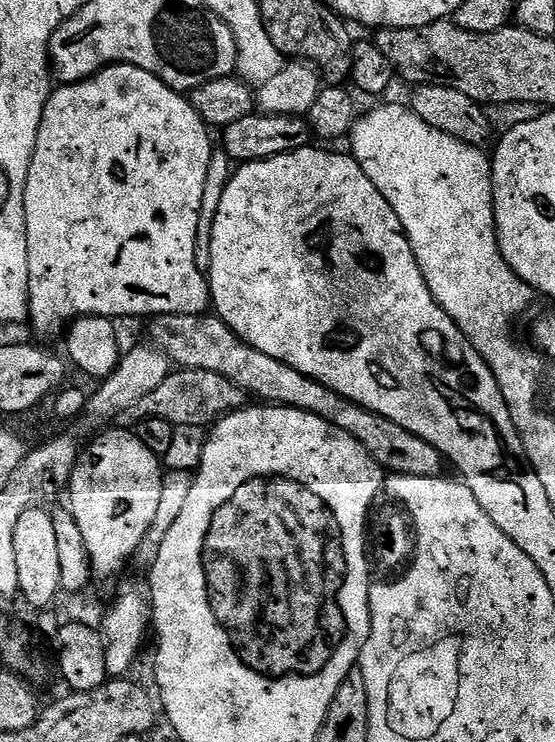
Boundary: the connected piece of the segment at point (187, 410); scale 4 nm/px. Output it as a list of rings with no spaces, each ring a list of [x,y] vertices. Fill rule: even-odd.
[[[180,368],[169,371],[166,382],[158,386],[152,393],[146,394],[139,402],[134,402],[130,410],[126,410],[118,417],[124,426],[135,426],[141,420],[162,418],[173,426],[198,426],[207,429],[209,426],[228,416],[246,404],[246,393],[230,378],[222,378],[222,374],[214,374],[210,370],[190,370]]]

